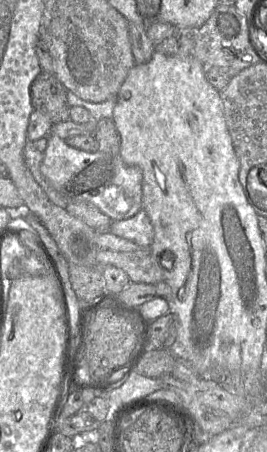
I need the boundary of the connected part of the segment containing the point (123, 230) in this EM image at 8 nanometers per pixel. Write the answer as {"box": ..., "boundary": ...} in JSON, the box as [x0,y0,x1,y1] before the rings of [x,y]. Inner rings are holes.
{"box":[110,209,154,247],"boundary":[[[143,209],[128,219],[112,221],[110,232],[142,247],[150,247],[154,240],[153,225]]]}

